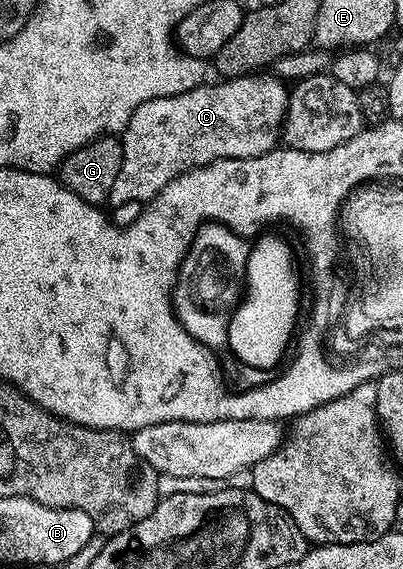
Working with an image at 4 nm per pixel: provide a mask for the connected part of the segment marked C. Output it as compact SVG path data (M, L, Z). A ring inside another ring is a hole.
M259 72L247 77L221 79L216 82L218 85L206 83L191 91L183 91L183 95L151 99L135 107L127 127L119 137L123 147L123 167L119 167L119 179L115 179L115 187L111 187L108 204L129 205L132 201L147 203L163 187L167 187L171 179L187 171L223 159L262 157L264 153L278 148L283 137L283 122L291 105L291 93L285 90L286 82L280 76L265 76L269 75Z

